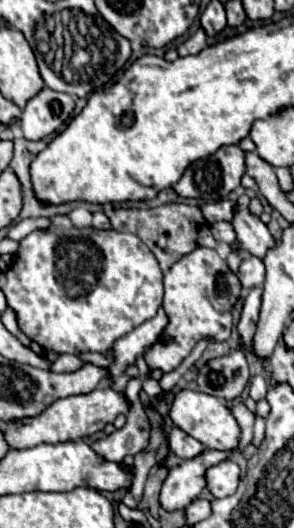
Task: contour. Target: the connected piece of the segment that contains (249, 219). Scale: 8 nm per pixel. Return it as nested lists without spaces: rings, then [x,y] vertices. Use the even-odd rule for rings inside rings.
[[[247,195],[237,199],[231,225],[237,233],[239,243],[243,243],[243,247],[247,247],[249,253],[263,257],[267,253],[267,247],[271,247],[271,243],[275,243],[275,239],[271,237],[267,225],[251,213],[251,209],[249,209],[250,201],[251,199]]]

